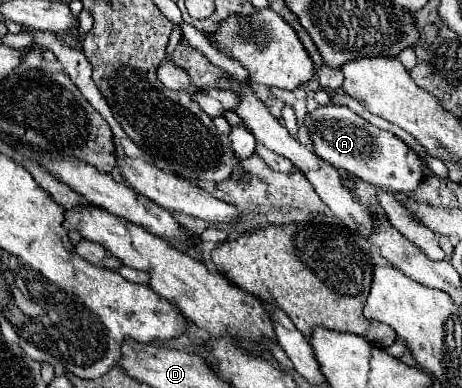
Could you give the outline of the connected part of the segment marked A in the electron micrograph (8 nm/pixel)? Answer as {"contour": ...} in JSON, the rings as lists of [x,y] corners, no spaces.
{"contour":[[[324,105],[304,117],[304,127],[310,133],[314,143],[314,153],[334,165],[338,171],[344,171],[360,181],[366,181],[374,187],[388,189],[392,193],[408,193],[418,187],[426,177],[426,169],[416,153],[410,151],[398,137],[388,131],[382,131],[344,105]]]}

